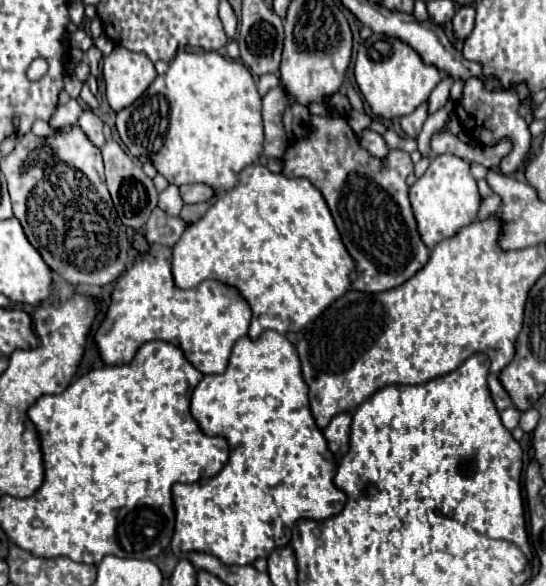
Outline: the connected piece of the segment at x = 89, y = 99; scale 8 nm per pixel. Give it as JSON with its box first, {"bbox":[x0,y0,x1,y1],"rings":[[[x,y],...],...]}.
{"bbox":[80,80,99,110],"rings":[[[87,80],[82,81],[83,85],[80,92],[80,97],[84,103],[90,107],[92,110],[99,108],[99,103],[96,100],[96,97],[90,92]]]}

